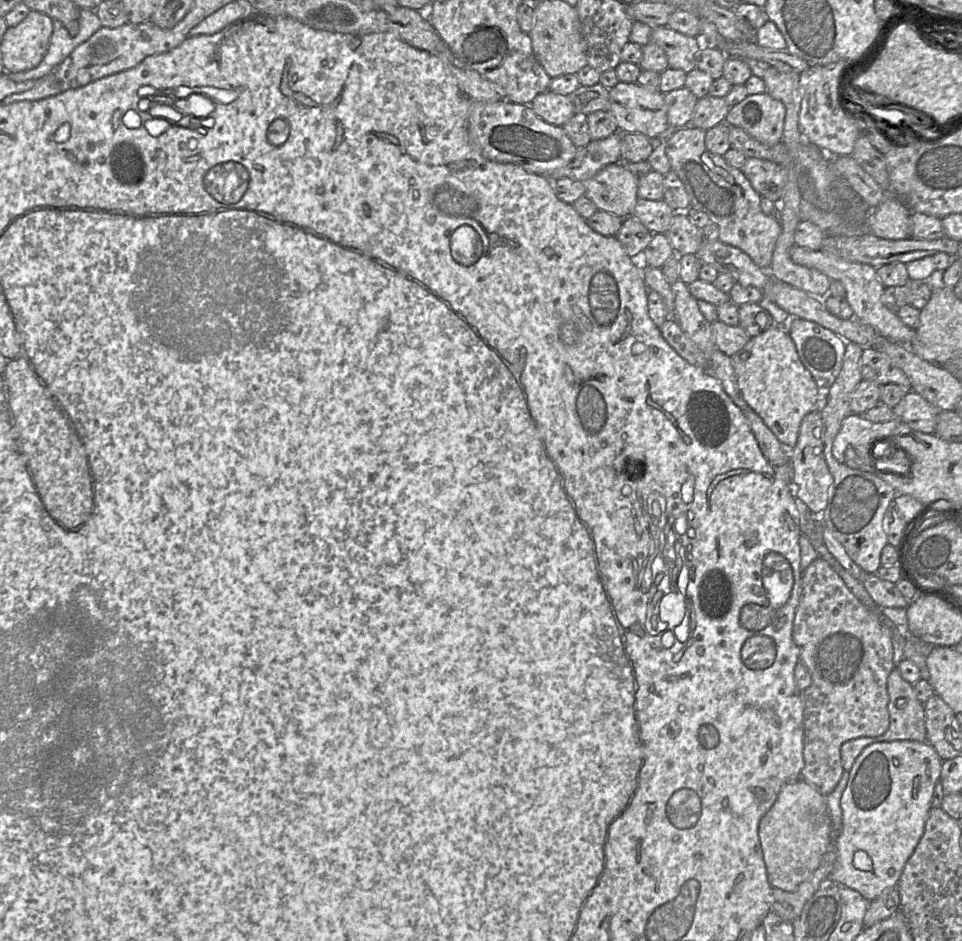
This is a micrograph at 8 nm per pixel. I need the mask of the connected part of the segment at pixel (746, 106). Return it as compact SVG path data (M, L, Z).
M768 93L748 95L729 109L725 122L772 146L782 141L786 109Z

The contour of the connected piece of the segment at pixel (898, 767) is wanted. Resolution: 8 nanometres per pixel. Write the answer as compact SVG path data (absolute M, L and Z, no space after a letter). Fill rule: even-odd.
M928 741L876 742L863 749L849 771L841 796L842 827L833 841L836 860L829 879L858 891L868 901L884 889L898 885L903 868L923 835L934 788L940 781L942 761Z

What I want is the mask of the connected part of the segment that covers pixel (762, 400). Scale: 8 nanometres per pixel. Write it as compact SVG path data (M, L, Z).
M774 326L758 336L752 337L741 350L730 358L744 400L762 418L764 424L782 445L788 450L792 449L797 443L803 418L811 411L819 409L824 392L801 362L789 333L785 328Z

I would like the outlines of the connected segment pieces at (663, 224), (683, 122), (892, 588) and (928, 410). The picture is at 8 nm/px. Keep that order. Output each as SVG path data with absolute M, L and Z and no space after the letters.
M638 199L632 216L654 234L666 233L674 214L675 211L663 199Z
M686 87L664 94L668 123L671 129L690 125L698 98Z
M864 572L862 583L878 608L907 608L910 603L898 590L896 583L883 580L876 573Z
M913 390L908 391L892 410L894 417L923 433L935 433L936 418L941 411Z

